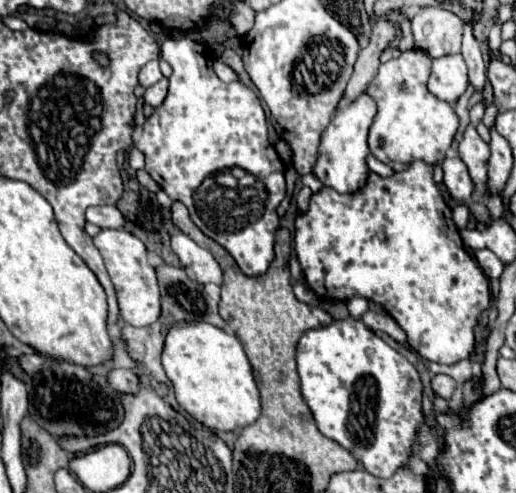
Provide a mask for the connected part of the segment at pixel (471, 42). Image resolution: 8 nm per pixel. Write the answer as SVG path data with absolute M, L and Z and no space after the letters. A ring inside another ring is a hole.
M463 22L463 48L461 54L465 58L465 64L469 68L469 82L475 86L477 92L483 92L485 86L485 62L481 56L481 48L479 42L473 36L473 24L465 24Z

